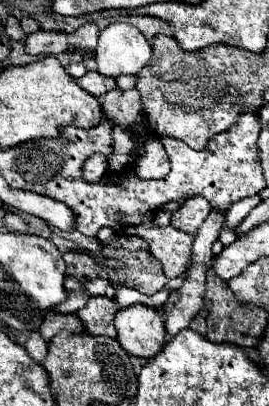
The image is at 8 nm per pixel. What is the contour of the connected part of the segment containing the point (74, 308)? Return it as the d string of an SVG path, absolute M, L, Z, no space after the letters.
M67 291L67 301L61 303L61 307L55 307L55 311L59 311L59 313L77 313L81 307L85 307L87 299L89 299L89 293L85 297L83 293Z

